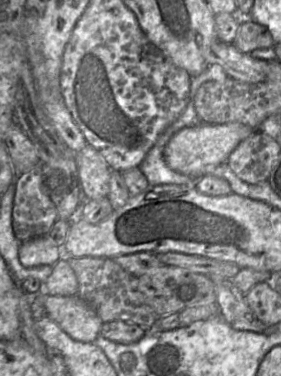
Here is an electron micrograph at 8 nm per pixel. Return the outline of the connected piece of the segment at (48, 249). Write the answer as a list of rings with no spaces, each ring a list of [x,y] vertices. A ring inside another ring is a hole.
[[[47,235],[22,242],[18,256],[25,268],[32,268],[40,265],[53,266],[64,254],[62,247],[57,246]]]

